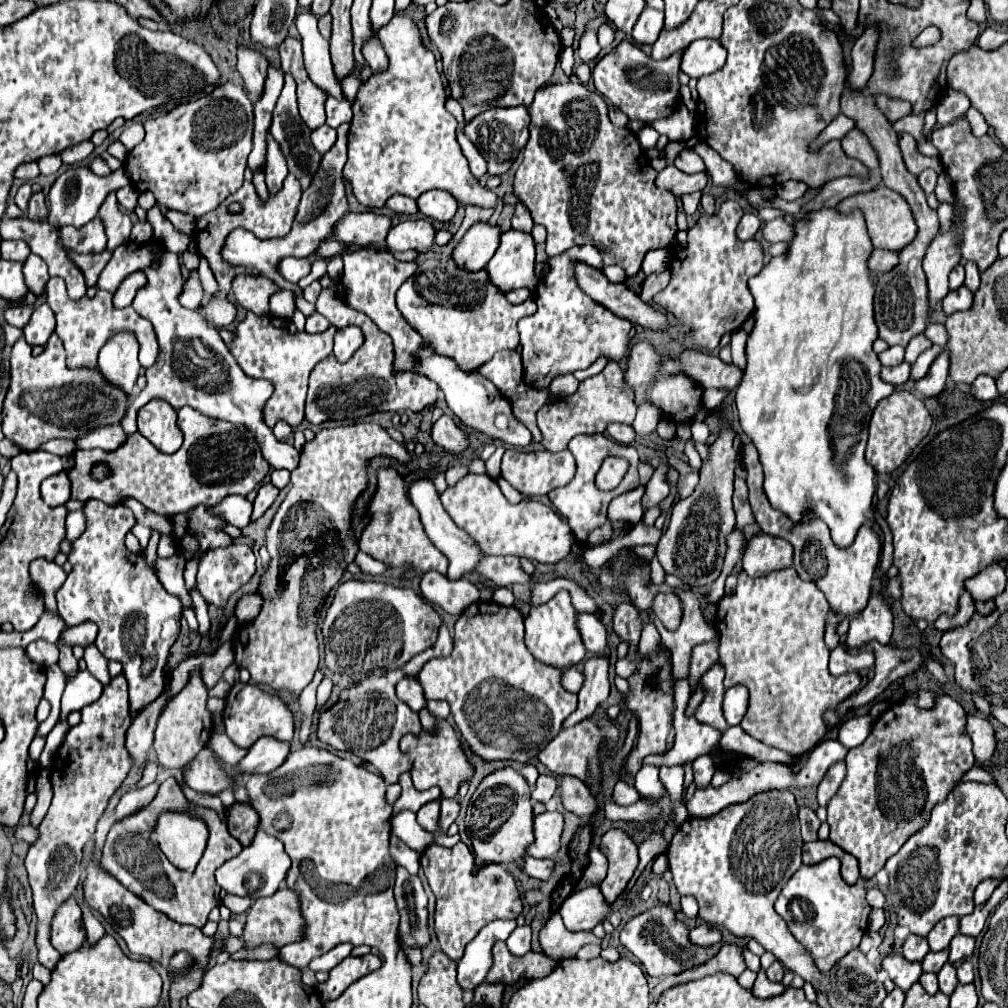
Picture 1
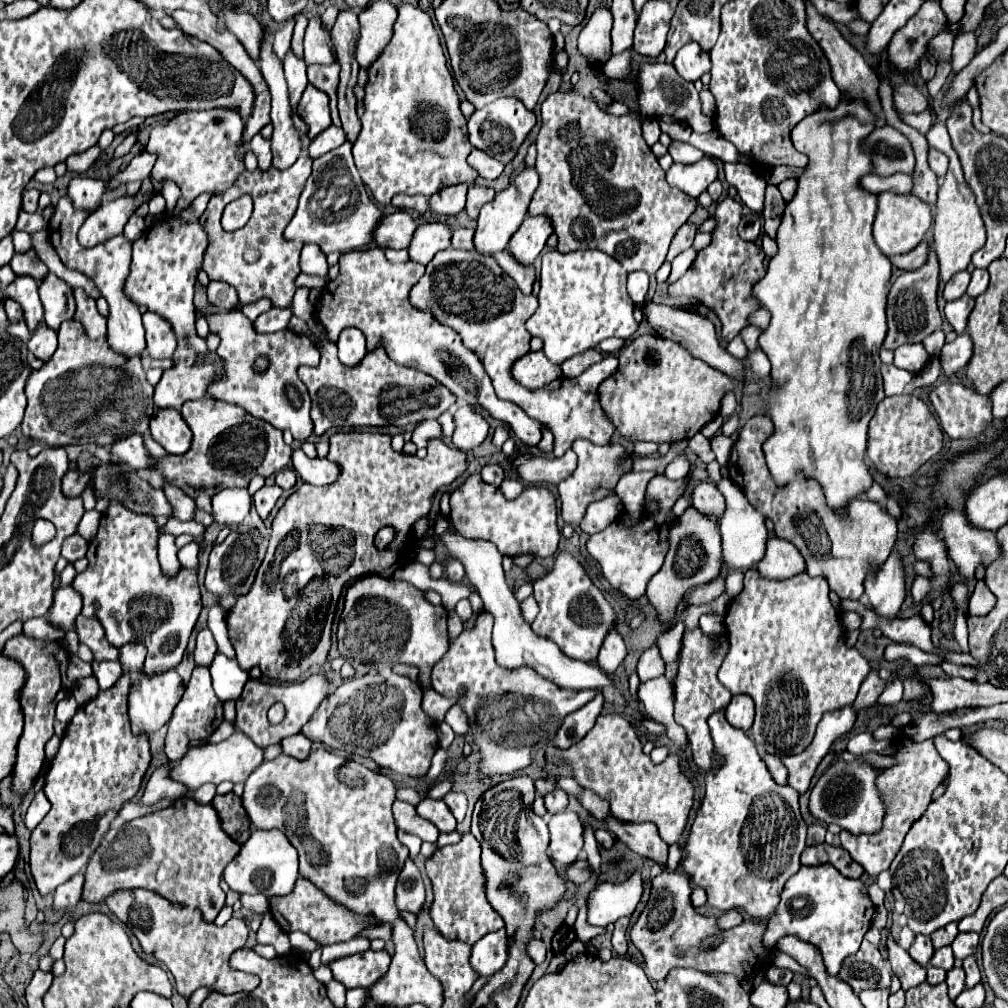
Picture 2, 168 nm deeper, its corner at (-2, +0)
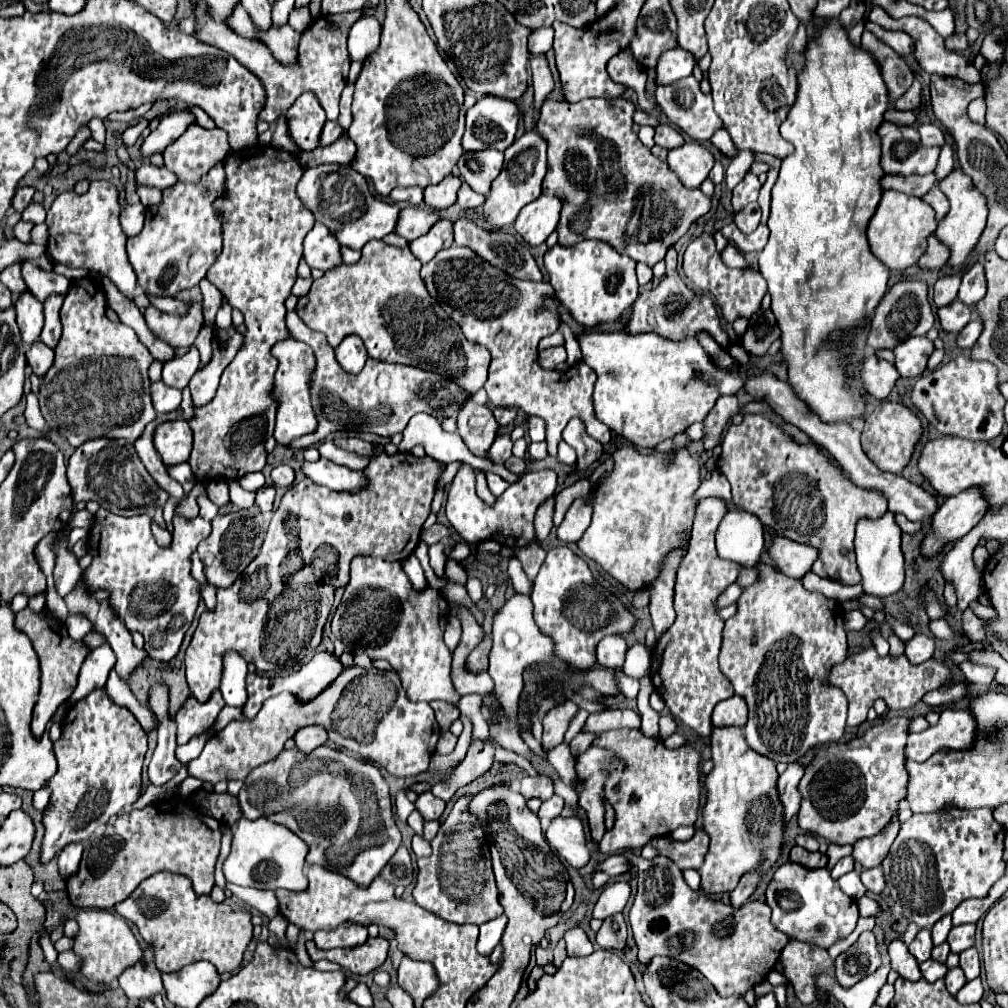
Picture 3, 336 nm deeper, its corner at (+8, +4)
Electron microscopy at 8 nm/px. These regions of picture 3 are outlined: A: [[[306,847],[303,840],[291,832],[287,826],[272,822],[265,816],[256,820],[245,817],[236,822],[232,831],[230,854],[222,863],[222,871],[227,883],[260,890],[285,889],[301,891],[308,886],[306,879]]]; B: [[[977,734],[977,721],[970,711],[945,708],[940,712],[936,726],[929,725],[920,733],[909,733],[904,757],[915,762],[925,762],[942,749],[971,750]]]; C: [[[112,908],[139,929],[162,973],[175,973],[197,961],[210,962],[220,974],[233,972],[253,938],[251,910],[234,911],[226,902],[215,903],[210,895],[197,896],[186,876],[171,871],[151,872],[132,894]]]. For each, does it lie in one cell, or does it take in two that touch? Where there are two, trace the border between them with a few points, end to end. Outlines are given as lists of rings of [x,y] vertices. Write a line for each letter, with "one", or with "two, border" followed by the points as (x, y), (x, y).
A: one
B: one
C: one

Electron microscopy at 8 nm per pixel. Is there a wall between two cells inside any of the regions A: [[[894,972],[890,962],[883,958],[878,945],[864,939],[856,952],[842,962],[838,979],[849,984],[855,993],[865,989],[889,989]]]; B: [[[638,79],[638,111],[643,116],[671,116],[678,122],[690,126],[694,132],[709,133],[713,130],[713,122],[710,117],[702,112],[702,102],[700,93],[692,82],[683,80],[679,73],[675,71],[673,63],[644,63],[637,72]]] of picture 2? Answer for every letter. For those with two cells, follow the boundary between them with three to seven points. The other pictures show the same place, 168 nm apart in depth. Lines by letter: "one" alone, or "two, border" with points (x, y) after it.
A: one
B: one

